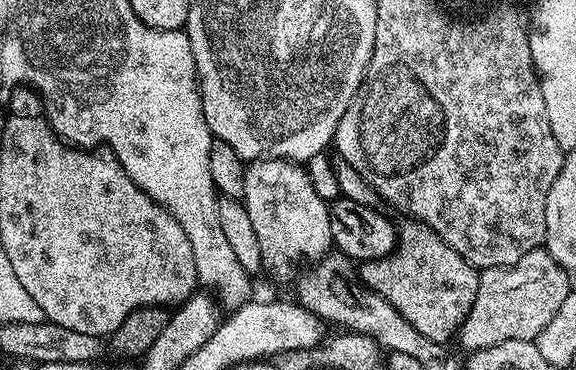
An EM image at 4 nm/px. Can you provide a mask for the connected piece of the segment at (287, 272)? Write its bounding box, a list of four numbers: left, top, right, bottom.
[241,159,331,280]

